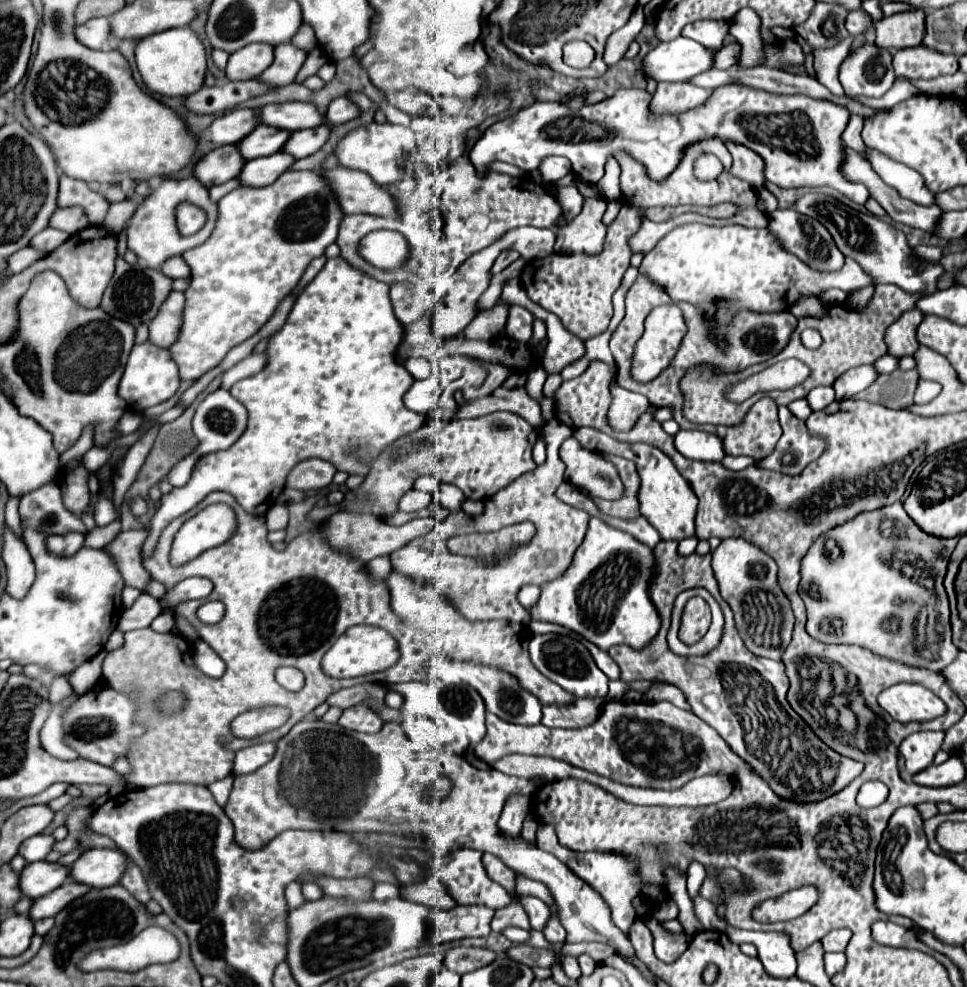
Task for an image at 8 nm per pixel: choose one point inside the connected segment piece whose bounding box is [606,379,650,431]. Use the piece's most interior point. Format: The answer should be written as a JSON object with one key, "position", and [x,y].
{"position":[626,408]}

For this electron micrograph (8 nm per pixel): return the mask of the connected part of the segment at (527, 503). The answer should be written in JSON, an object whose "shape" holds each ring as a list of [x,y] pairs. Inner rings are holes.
{"shape":[[[550,419],[546,427],[542,427],[542,437],[546,443],[548,459],[544,465],[528,471],[514,479],[508,487],[500,489],[494,497],[486,501],[486,511],[478,517],[470,517],[464,511],[450,513],[444,521],[440,521],[428,535],[410,541],[408,545],[396,549],[390,555],[392,569],[412,581],[428,583],[430,587],[438,587],[444,599],[448,599],[464,619],[468,621],[484,621],[484,619],[508,619],[516,623],[530,623],[530,615],[518,603],[516,593],[522,585],[540,585],[550,579],[562,575],[562,571],[570,565],[570,559],[578,545],[582,543],[590,515],[576,507],[570,507],[556,499],[554,491],[564,481],[564,467],[558,459],[558,447],[564,439],[572,435],[572,429],[558,419]],[[516,521],[532,521],[536,525],[536,535],[526,547],[518,547],[506,559],[502,559],[496,567],[484,567],[474,559],[466,559],[460,555],[452,555],[446,547],[446,541],[454,535],[468,533],[490,533],[498,531]]]}

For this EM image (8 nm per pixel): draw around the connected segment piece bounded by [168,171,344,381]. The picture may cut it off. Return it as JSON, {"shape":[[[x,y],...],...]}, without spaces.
{"shape":[[[286,171],[268,187],[238,187],[218,201],[218,221],[212,235],[202,245],[182,255],[192,267],[192,277],[190,287],[186,289],[178,341],[168,347],[180,369],[180,379],[200,379],[206,371],[220,365],[232,347],[250,339],[270,319],[278,303],[298,285],[310,261],[324,255],[326,247],[336,241],[342,215],[334,193],[316,171]]]}

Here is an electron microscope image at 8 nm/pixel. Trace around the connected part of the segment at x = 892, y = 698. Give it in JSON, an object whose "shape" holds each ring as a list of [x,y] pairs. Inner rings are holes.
{"shape":[[[898,683],[878,695],[878,703],[901,723],[925,721],[943,715],[943,701],[926,687],[914,683]]]}

